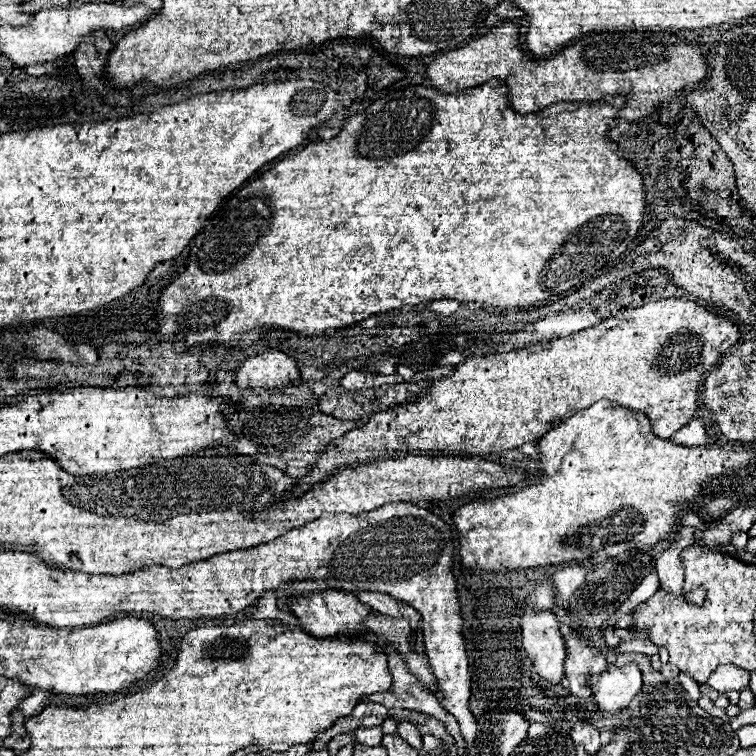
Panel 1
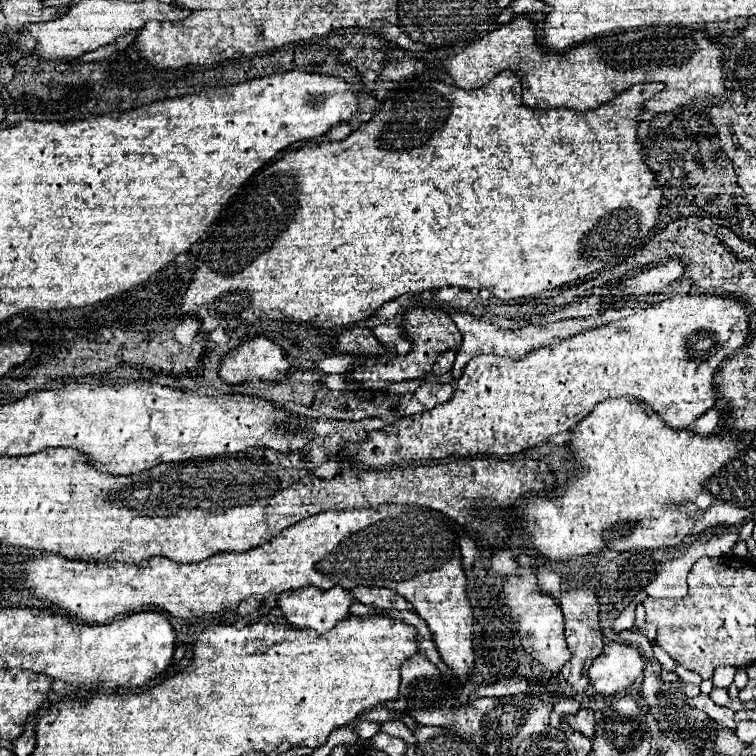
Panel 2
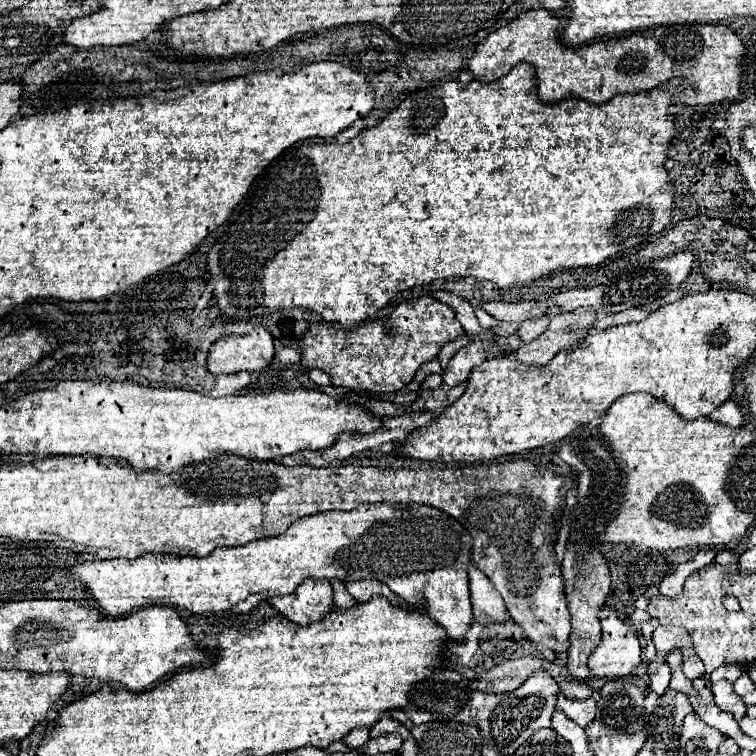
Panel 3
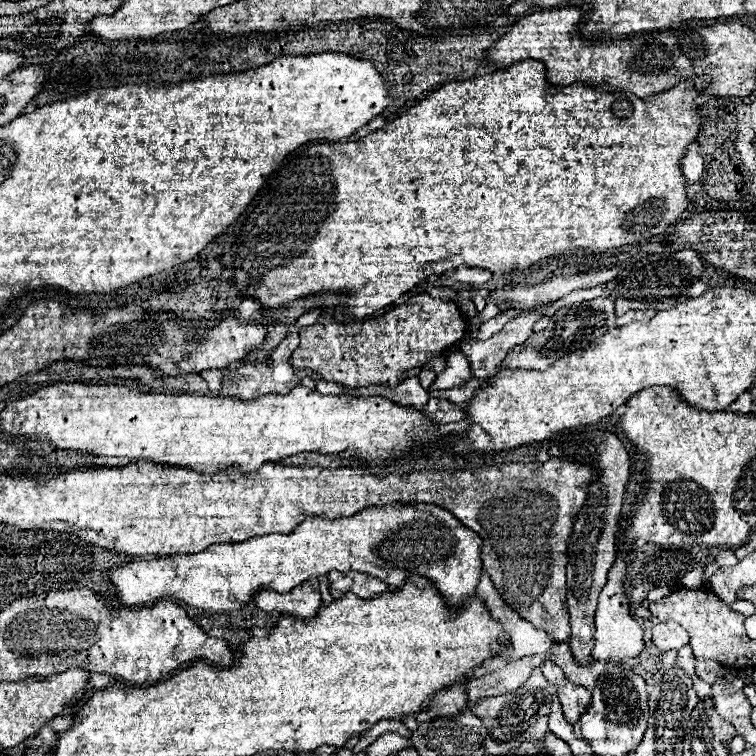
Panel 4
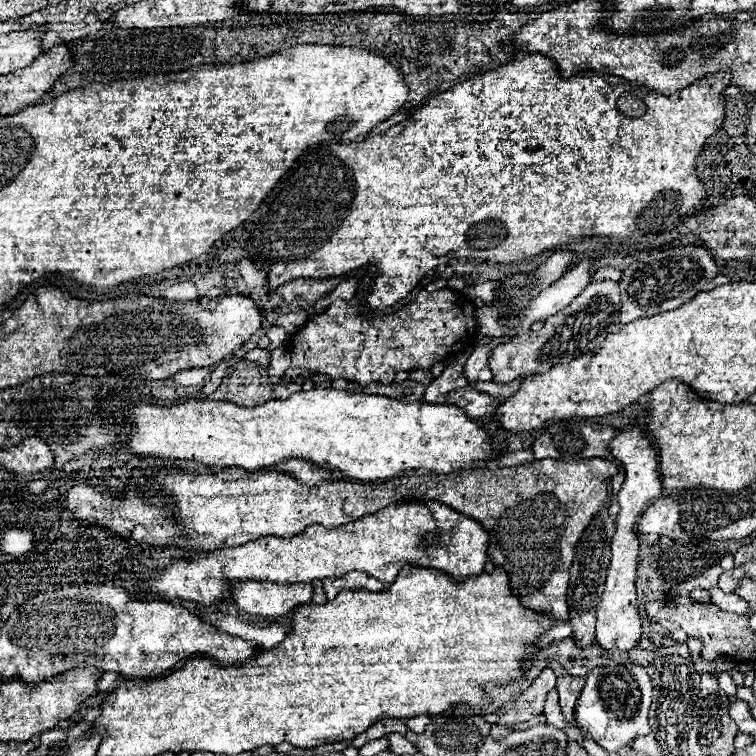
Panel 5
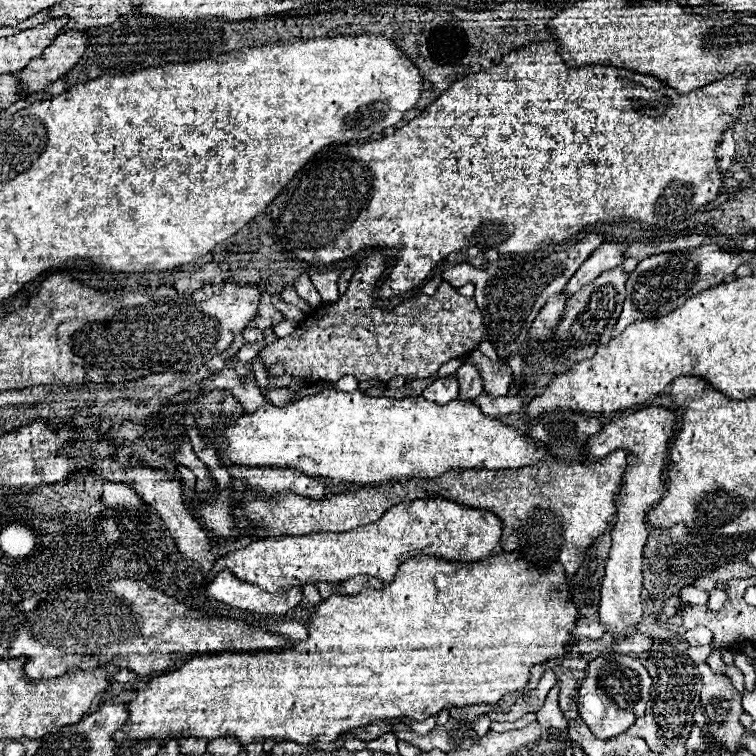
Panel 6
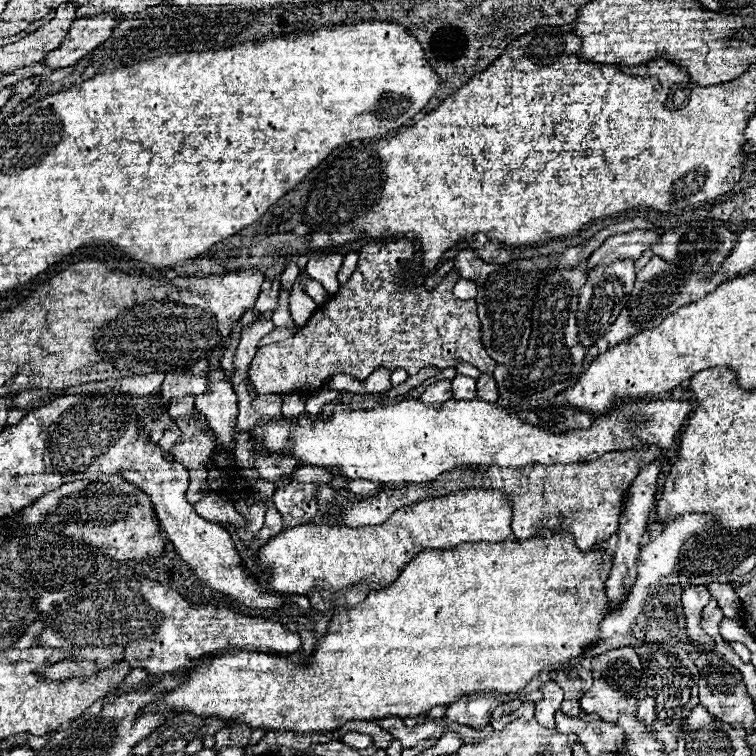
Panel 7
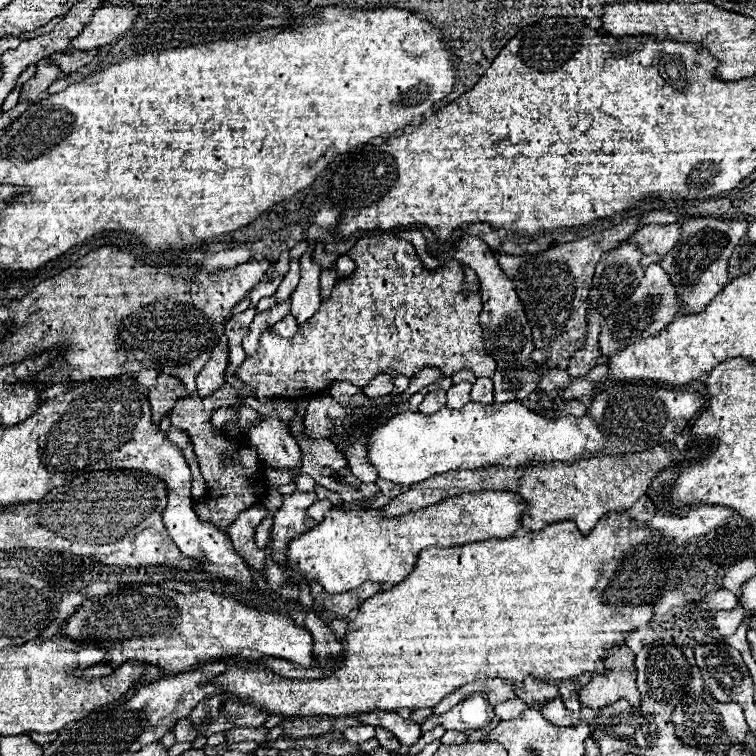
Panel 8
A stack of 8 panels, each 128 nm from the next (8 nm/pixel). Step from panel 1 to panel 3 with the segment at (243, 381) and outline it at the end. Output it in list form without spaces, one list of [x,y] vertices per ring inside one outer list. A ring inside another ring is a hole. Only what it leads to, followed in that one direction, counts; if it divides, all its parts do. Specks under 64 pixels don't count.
[[[264,328],[250,334],[234,334],[218,340],[207,357],[207,368],[214,376],[238,372],[262,372],[274,358],[272,336]]]

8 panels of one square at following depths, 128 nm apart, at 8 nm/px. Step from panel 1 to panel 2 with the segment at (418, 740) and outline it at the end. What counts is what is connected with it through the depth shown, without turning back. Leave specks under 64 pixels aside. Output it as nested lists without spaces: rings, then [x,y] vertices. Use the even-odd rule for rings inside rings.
[[[400,720],[384,722],[384,724],[382,724],[382,732],[388,732],[390,736],[402,738],[402,740],[406,740],[408,744],[416,744],[416,738],[414,738],[412,730],[408,730],[408,728],[406,728],[406,724],[404,724],[404,722],[400,722]]]

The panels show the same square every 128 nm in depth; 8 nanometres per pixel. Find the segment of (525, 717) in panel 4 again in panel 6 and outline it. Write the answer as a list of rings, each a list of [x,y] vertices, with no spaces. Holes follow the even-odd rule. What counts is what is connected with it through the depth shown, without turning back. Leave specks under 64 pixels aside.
[[[546,670],[544,672],[544,676],[540,678],[540,682],[538,682],[538,686],[534,688],[534,690],[530,690],[530,692],[526,692],[522,698],[518,698],[514,704],[512,704],[512,708],[510,708],[510,712],[500,712],[500,714],[488,714],[492,720],[498,720],[498,722],[514,722],[514,720],[518,720],[518,718],[522,718],[524,714],[530,714],[530,712],[538,712],[540,708],[542,708],[542,704],[544,704],[544,700],[546,700],[546,694],[550,692],[550,688],[556,684],[556,674],[552,672],[552,670]]]

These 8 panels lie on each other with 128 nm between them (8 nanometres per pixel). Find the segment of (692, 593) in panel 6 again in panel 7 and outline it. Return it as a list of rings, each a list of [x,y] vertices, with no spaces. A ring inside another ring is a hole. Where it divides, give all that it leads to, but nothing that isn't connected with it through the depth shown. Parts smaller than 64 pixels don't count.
[[[690,586],[688,590],[682,592],[682,606],[684,606],[684,614],[686,614],[686,632],[700,648],[714,646],[714,638],[704,634],[700,628],[700,612],[708,604],[708,600],[710,600],[710,592],[706,586]]]

